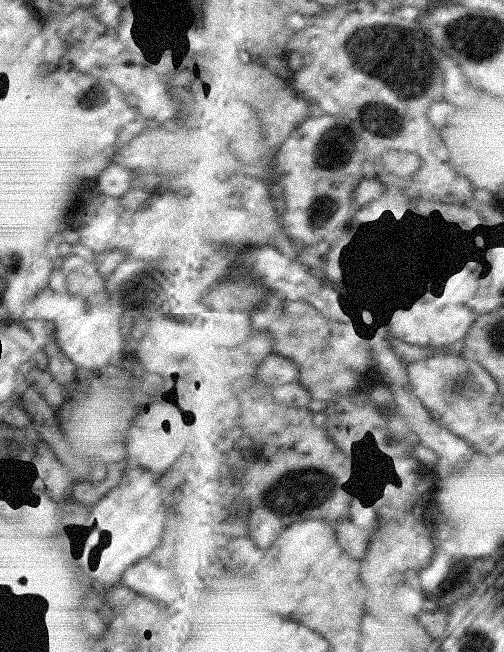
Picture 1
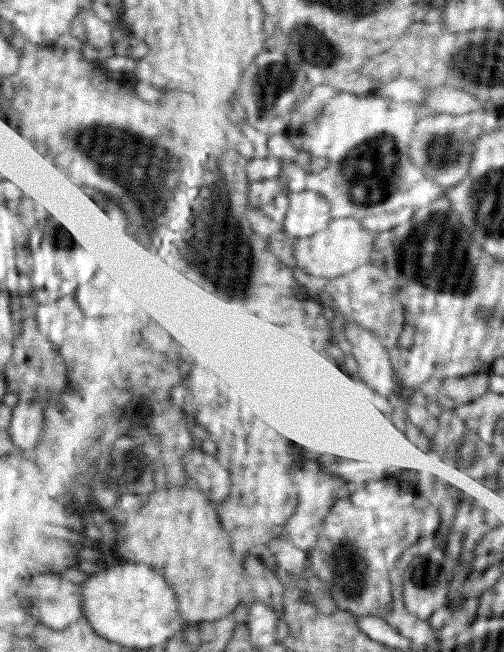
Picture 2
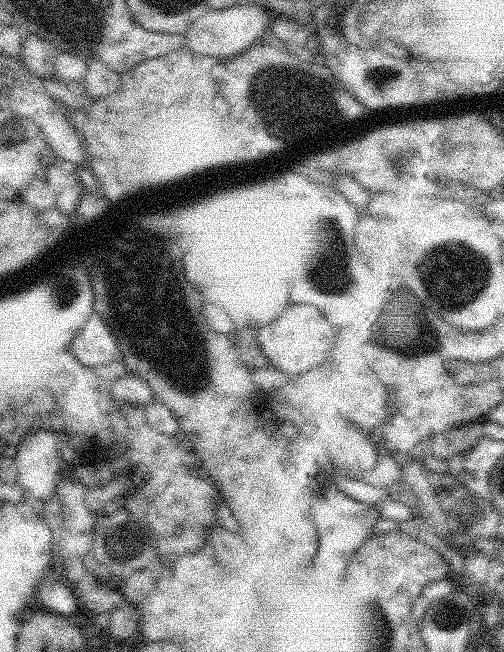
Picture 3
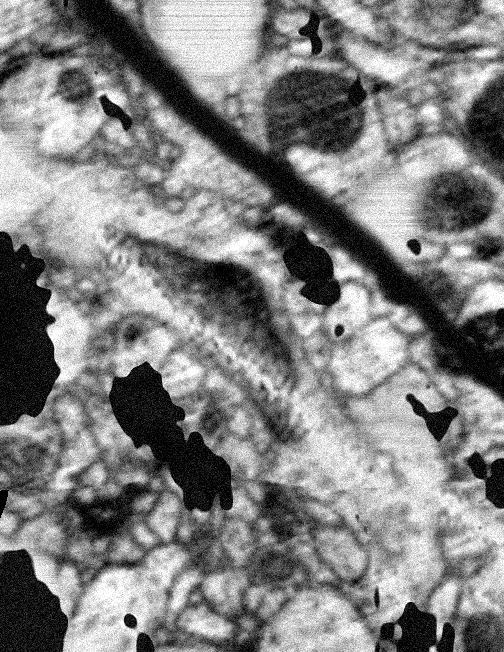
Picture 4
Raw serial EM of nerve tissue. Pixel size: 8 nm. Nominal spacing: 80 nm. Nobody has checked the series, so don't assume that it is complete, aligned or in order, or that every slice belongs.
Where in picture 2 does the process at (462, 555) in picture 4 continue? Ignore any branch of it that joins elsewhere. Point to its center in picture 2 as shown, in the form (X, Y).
(358, 470)

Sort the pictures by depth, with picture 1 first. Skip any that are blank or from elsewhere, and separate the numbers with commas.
1, 3, 2, 4

